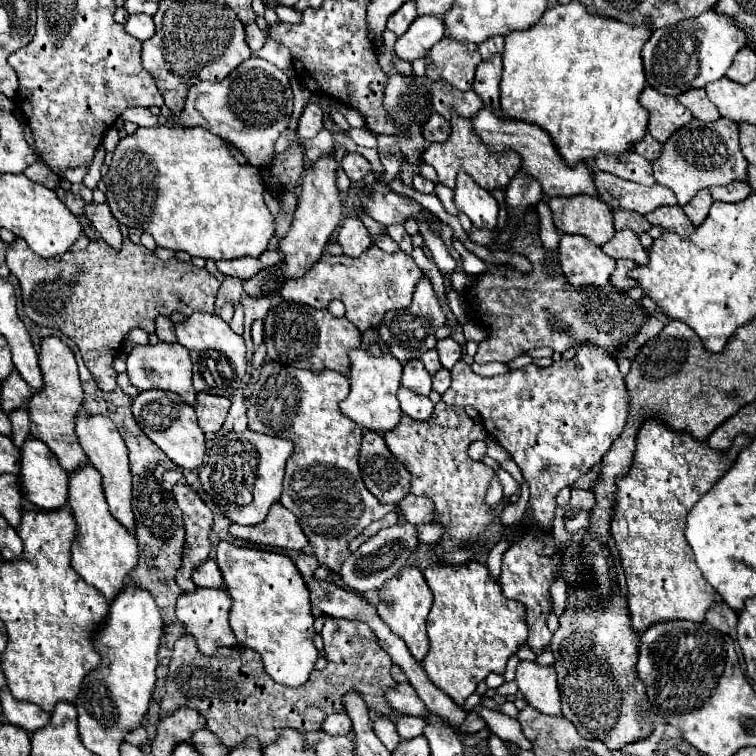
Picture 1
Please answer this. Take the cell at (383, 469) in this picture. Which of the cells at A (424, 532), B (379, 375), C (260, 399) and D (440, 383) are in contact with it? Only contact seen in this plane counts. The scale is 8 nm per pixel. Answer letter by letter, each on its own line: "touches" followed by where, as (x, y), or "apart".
A: apart
B: touches (373, 430)
C: touches (363, 480)
D: apart

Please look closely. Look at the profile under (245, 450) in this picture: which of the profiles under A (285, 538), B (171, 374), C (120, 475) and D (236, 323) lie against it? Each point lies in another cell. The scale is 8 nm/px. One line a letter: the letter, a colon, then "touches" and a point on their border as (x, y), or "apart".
A: touches (256, 523)
B: apart
C: apart
D: apart

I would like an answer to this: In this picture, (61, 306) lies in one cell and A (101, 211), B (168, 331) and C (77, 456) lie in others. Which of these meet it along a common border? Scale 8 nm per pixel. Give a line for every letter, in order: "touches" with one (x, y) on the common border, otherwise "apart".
A: touches (112, 246)
B: touches (155, 320)
C: touches (61, 336)

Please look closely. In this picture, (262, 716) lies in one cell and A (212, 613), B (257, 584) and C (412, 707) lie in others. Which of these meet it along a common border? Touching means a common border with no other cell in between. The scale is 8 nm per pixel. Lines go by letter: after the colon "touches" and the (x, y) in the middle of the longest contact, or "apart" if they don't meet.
A: touches (203, 652)
B: touches (268, 673)
C: touches (388, 701)

